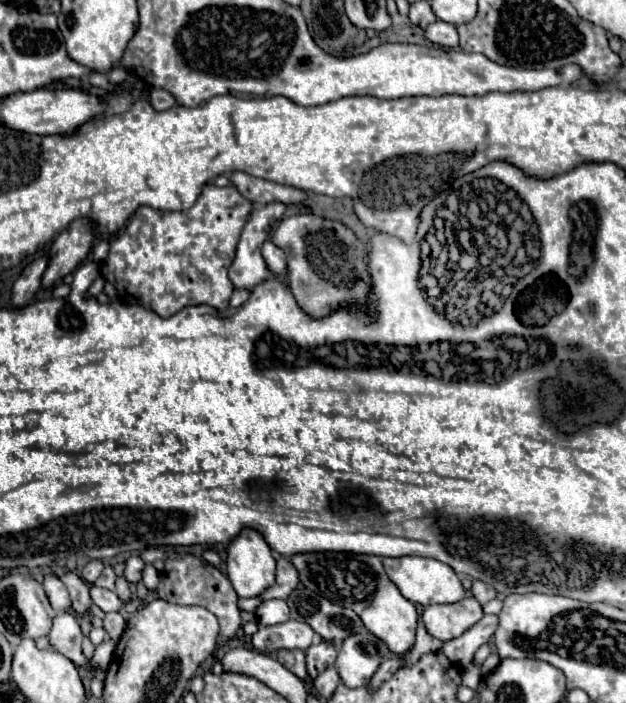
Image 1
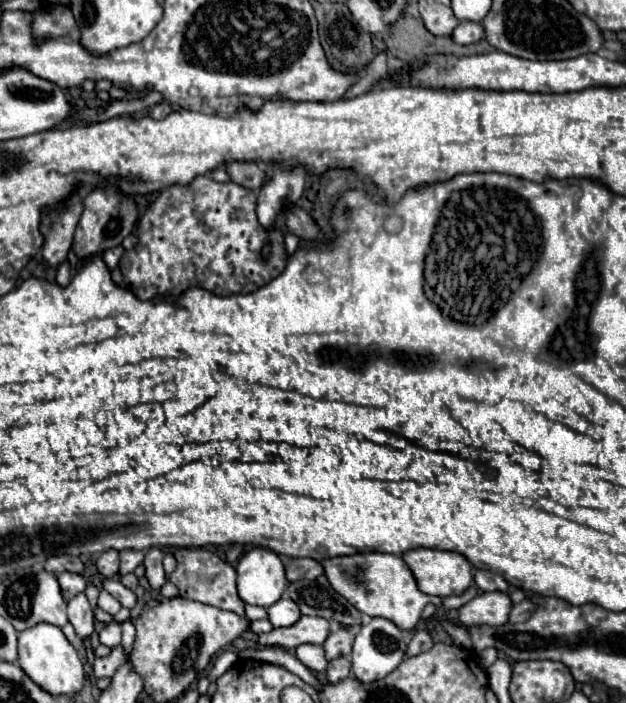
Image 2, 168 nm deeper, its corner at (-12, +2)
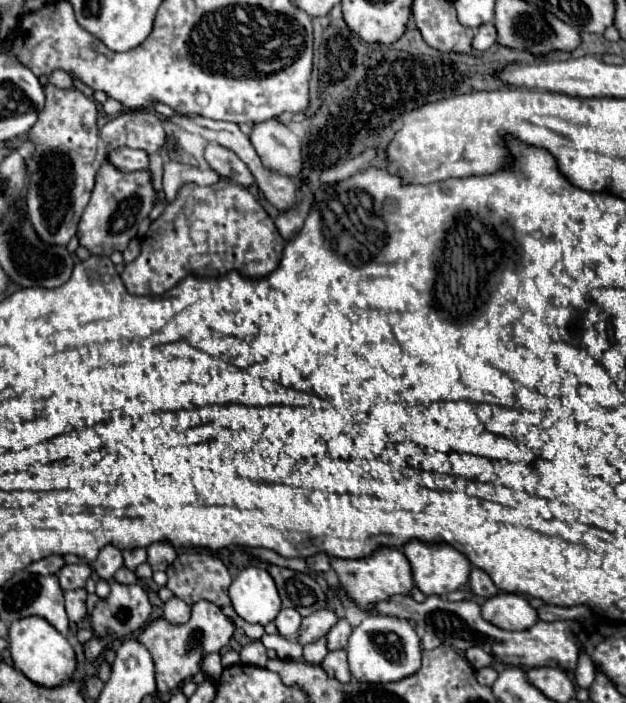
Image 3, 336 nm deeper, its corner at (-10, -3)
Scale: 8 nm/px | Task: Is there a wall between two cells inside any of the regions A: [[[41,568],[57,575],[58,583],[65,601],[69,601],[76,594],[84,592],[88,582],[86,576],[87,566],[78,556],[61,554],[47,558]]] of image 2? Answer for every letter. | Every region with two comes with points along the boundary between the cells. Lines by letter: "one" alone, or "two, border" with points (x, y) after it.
A: two, border (85, 574), (65, 570), (57, 575)

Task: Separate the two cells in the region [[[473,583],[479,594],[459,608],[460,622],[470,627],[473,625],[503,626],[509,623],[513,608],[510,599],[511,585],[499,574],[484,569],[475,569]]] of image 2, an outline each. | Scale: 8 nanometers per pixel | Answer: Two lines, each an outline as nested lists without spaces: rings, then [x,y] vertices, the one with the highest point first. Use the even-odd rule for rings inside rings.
[[[475,569],[473,573],[473,583],[481,593],[485,592],[510,592],[511,585],[500,577],[499,574],[488,572],[484,569]]]
[[[479,592],[473,600],[459,608],[459,619],[466,627],[503,626],[509,623],[512,608],[510,592]]]

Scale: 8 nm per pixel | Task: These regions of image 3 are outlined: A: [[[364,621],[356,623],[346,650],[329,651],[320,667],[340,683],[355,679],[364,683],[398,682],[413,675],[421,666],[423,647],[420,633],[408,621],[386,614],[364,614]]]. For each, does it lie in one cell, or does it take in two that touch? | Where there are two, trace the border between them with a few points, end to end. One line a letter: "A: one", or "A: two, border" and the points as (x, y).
A: two, border (346, 650), (349, 673), (352, 678)

